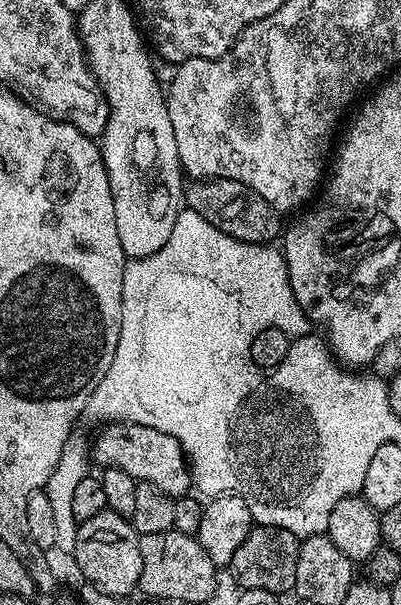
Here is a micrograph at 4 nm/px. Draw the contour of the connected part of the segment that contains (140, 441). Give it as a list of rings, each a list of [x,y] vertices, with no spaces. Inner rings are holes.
[[[110,422],[92,443],[92,460],[102,468],[119,468],[134,480],[156,486],[171,498],[185,496],[191,491],[192,477],[182,443],[172,434],[164,434],[152,426]]]

